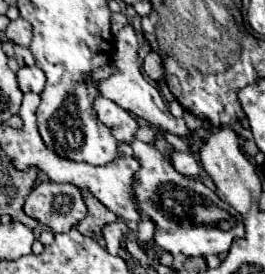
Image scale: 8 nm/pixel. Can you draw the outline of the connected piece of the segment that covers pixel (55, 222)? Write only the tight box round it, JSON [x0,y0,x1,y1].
[24,183,86,233]

